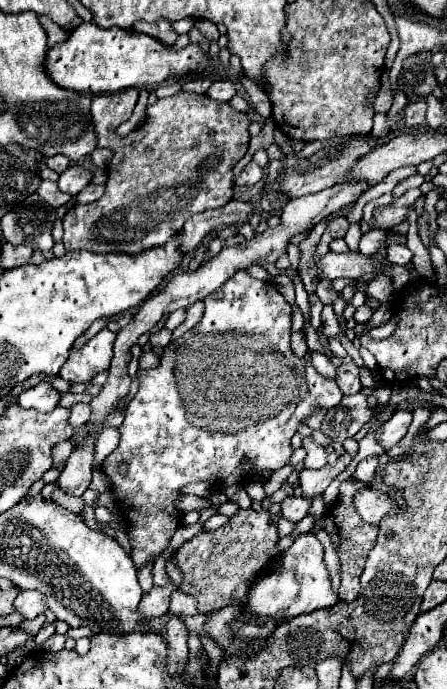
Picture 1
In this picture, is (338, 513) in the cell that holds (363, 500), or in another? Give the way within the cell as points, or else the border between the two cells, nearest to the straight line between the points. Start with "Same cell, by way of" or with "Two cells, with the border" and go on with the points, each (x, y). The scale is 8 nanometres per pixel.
Two cells, with the border (365, 486), (364, 488), (356, 489), (352, 501), (353, 506), (365, 522), (379, 526)

